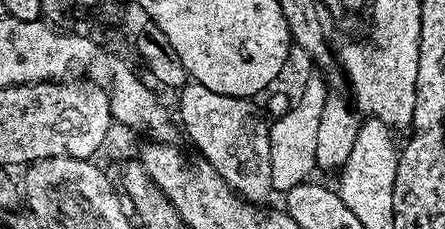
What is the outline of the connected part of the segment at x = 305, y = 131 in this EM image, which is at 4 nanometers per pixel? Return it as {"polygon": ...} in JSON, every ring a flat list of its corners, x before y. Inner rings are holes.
{"polygon":[[306,78,300,89,300,98,295,98,291,108,277,118,276,127,270,129,271,185,275,192,287,193,294,186,303,184,303,181,309,178,307,176,317,168,318,125,329,96,330,90,324,86,322,78]]}

